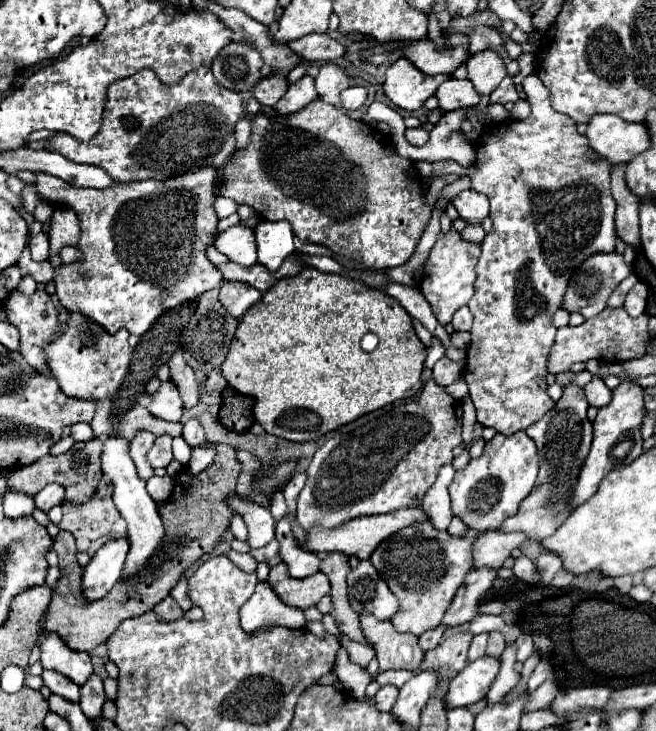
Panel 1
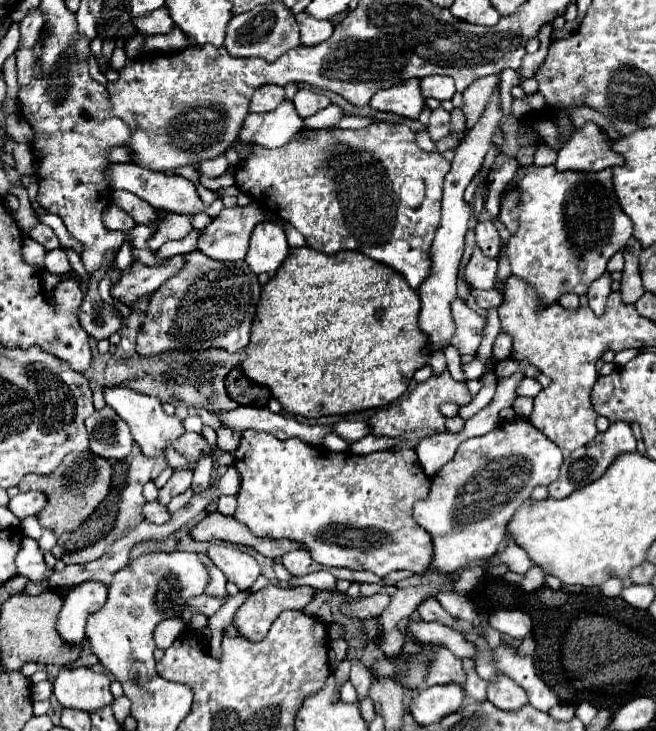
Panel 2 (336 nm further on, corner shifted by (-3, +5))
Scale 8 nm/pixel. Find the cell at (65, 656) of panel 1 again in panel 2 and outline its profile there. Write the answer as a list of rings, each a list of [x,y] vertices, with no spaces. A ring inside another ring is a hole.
[[[60,668],[60,674],[52,684],[54,696],[64,708],[92,714],[94,710],[106,708],[114,702],[108,676],[90,668]]]

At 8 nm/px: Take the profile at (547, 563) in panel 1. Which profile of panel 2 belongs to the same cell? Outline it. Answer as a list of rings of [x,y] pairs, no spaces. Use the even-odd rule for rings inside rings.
[[[532,566],[532,568],[526,572],[526,578],[524,578],[524,582],[520,584],[520,588],[522,588],[524,592],[534,592],[534,590],[538,590],[540,586],[544,586],[544,572],[542,572],[542,568]]]

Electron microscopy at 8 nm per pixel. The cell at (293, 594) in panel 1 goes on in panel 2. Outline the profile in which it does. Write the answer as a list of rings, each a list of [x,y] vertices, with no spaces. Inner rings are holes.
[[[268,584],[266,588],[250,594],[244,604],[234,614],[232,624],[238,628],[238,634],[258,642],[262,640],[270,624],[278,618],[284,610],[302,610],[314,596],[314,588],[310,586],[298,586],[298,588],[276,588]]]

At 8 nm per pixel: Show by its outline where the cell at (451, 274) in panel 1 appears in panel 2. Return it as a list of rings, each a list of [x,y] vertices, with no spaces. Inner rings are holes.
[[[460,298],[452,302],[452,318],[456,324],[456,334],[450,344],[460,354],[476,354],[482,342],[486,320],[478,316],[474,310],[470,310]]]

